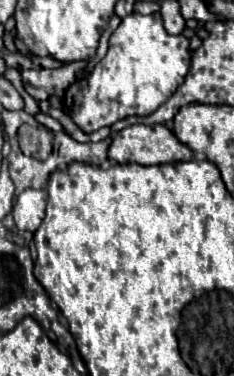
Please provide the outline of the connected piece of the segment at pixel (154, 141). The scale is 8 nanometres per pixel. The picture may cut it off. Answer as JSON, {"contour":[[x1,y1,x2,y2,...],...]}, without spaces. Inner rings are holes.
{"contour":[[136,124,112,136,108,158,120,164,136,162,150,166,150,164,192,160,194,152,162,124,156,126]]}

